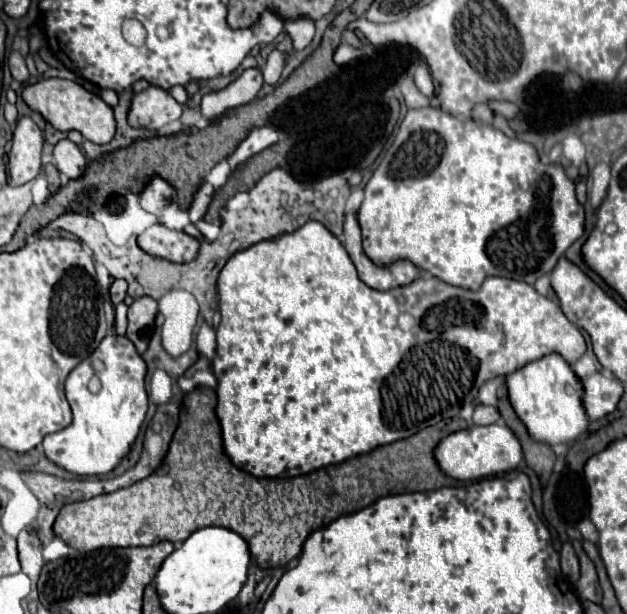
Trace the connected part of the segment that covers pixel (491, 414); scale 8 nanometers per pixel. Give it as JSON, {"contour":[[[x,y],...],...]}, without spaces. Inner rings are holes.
{"contour":[[[478,404],[478,406],[474,408],[474,424],[486,426],[486,424],[494,424],[494,422],[498,422],[498,420],[500,420],[498,408],[494,408],[494,406],[484,406],[484,404]]]}

